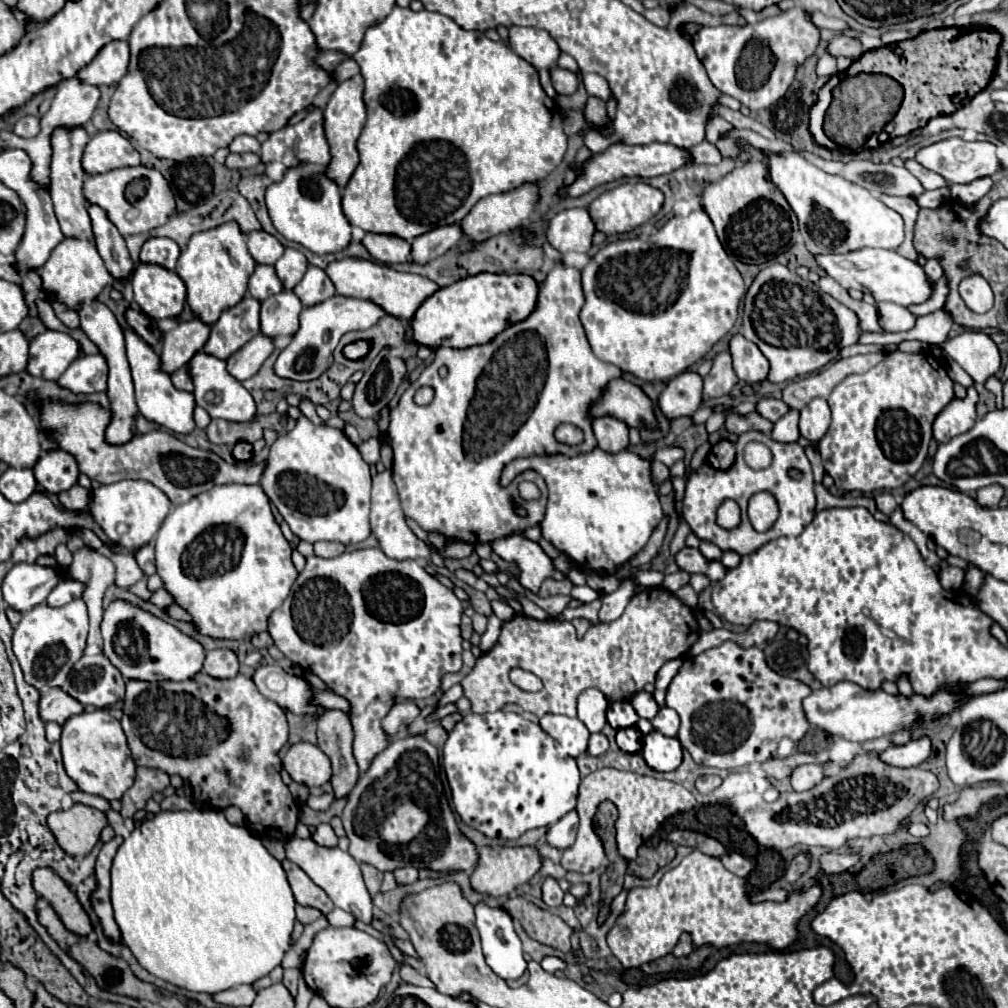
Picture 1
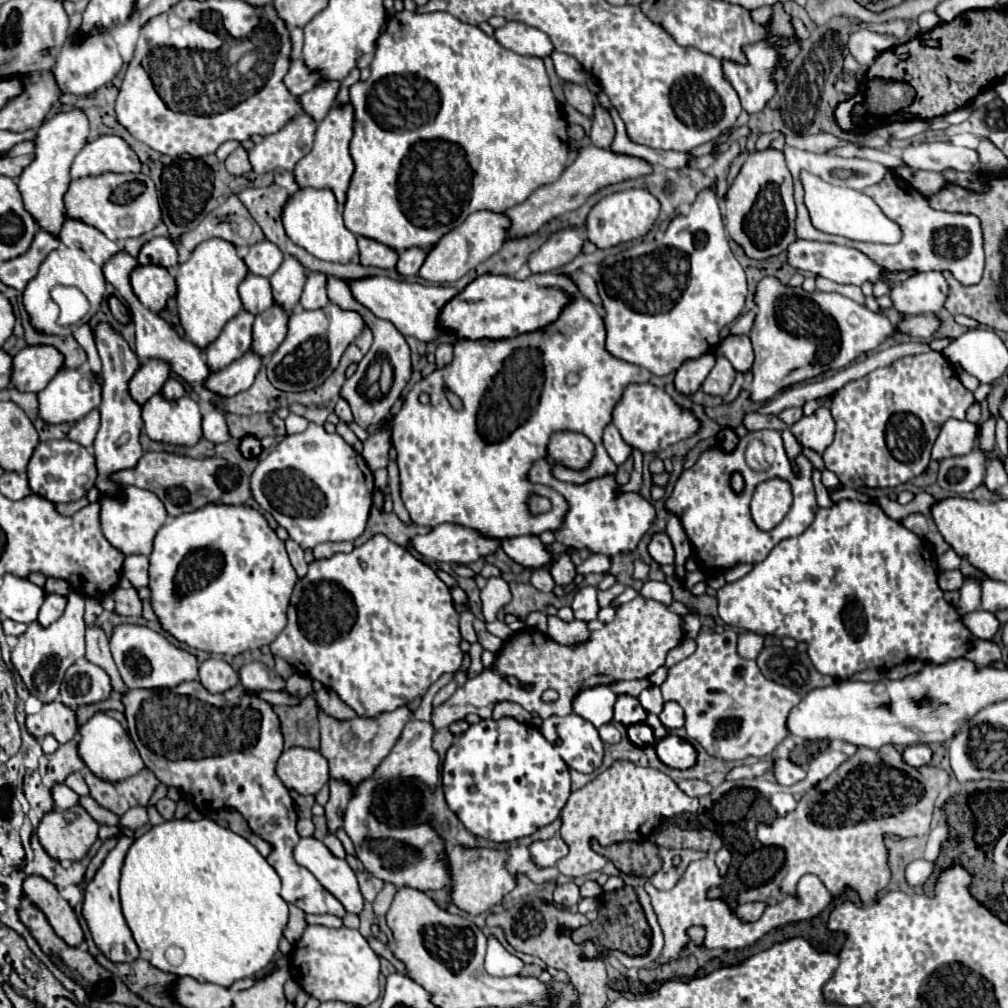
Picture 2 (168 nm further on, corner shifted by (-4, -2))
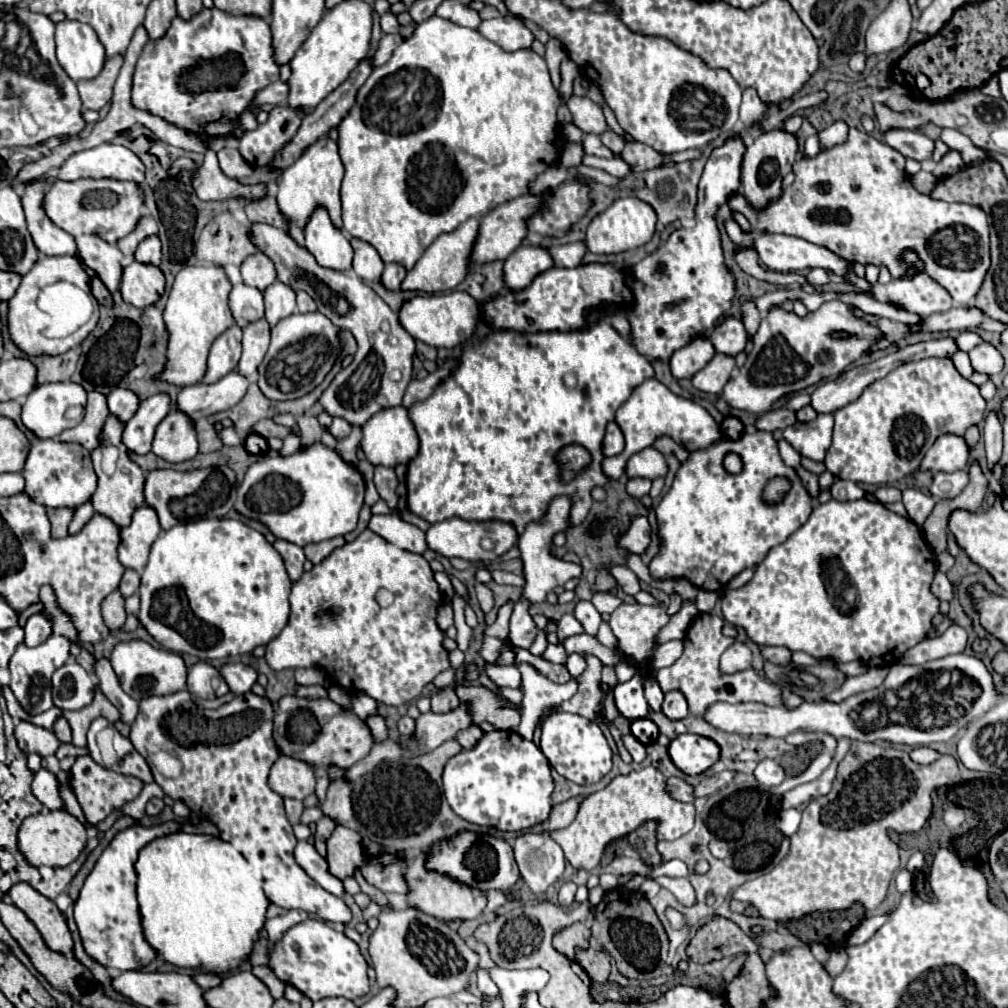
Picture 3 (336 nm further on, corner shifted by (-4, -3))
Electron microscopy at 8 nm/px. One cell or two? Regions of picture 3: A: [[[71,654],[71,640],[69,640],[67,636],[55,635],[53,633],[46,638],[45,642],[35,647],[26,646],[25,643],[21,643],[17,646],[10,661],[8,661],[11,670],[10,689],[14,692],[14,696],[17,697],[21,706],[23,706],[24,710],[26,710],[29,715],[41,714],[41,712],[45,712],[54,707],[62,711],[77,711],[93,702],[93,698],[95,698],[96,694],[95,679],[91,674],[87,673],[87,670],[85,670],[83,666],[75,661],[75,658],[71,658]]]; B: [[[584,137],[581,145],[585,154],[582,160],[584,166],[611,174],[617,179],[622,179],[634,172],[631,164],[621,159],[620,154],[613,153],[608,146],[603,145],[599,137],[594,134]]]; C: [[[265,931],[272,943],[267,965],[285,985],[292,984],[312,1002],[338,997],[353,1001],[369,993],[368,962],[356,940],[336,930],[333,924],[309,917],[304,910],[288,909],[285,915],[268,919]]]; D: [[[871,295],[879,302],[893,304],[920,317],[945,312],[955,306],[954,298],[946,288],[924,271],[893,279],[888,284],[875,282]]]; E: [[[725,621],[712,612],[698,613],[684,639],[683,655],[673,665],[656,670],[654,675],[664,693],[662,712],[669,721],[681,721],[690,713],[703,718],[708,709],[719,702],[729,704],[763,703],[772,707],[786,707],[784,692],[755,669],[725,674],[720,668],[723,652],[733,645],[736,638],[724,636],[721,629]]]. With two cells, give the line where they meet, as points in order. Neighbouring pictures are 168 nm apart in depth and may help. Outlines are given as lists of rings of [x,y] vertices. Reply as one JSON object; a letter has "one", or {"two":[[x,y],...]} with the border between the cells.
{"A":{"two":[[71,658],[51,676],[51,696],[54,706]]},"B":{"two":[[585,155],[592,154],[606,158],[619,157]]},"C":{"two":[[309,918],[295,923],[279,939],[272,943]]},"D":"one","E":{"two":[[664,693],[669,690],[677,690],[684,697],[689,712]]}}

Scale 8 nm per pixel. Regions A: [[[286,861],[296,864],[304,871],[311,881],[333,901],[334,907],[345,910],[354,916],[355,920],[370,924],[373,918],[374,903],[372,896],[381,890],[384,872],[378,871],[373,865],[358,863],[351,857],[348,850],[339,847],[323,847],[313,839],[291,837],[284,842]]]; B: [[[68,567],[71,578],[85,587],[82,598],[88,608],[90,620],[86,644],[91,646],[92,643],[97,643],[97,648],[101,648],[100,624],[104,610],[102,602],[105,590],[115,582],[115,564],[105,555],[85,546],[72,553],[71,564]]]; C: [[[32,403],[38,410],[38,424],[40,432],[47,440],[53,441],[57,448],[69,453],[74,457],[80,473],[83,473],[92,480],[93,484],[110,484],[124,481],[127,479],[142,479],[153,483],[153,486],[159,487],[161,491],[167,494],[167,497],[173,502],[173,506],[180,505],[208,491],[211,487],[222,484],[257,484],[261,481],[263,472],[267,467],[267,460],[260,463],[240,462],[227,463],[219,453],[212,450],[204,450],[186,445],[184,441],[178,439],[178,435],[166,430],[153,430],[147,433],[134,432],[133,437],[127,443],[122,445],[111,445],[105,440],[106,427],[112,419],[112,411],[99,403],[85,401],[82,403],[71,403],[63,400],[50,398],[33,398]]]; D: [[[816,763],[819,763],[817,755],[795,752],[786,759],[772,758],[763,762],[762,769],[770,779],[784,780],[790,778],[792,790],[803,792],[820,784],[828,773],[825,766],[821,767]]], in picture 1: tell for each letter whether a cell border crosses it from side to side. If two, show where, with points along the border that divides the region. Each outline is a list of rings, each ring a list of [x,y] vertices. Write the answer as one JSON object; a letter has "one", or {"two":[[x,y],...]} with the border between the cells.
{"A":{"two":[[360,864],[359,868],[363,882],[371,896]]},"B":"one","C":"one","D":{"two":[[815,764],[801,764],[792,771],[789,775],[790,777]]}}

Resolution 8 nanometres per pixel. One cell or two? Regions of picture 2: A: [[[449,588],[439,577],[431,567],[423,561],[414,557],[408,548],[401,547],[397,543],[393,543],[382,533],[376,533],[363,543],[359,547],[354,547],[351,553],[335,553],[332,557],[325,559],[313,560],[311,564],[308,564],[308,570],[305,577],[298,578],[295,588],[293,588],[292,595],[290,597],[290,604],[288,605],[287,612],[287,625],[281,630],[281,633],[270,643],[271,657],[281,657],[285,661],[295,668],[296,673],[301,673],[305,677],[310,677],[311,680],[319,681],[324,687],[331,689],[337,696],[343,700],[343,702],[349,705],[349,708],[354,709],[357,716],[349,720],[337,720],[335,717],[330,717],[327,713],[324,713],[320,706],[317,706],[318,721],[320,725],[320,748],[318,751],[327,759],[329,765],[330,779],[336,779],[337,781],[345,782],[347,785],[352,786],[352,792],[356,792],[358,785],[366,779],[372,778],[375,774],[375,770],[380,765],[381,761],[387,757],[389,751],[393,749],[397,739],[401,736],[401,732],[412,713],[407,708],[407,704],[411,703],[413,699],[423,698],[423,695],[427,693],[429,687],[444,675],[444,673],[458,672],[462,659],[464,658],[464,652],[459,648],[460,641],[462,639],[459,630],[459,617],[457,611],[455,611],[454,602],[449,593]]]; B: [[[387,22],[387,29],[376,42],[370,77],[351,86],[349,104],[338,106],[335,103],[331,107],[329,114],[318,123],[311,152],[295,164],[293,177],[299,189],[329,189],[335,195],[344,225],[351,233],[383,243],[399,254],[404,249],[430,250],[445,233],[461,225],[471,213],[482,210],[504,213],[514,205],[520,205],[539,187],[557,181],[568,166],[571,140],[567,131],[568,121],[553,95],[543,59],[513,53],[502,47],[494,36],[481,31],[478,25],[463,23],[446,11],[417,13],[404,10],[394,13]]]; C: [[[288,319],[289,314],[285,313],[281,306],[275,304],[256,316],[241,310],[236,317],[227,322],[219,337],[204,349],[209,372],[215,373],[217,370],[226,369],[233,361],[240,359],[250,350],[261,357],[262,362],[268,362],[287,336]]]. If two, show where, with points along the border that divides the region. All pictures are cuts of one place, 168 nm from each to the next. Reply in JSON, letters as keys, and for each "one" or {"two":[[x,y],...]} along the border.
{"A":{"two":[[405,706],[401,705],[374,716],[357,716]]},"B":{"two":[[349,103],[352,107],[352,137],[348,152],[352,159],[353,172],[342,209]]},"C":{"two":[[255,316],[251,325],[251,349]]}}

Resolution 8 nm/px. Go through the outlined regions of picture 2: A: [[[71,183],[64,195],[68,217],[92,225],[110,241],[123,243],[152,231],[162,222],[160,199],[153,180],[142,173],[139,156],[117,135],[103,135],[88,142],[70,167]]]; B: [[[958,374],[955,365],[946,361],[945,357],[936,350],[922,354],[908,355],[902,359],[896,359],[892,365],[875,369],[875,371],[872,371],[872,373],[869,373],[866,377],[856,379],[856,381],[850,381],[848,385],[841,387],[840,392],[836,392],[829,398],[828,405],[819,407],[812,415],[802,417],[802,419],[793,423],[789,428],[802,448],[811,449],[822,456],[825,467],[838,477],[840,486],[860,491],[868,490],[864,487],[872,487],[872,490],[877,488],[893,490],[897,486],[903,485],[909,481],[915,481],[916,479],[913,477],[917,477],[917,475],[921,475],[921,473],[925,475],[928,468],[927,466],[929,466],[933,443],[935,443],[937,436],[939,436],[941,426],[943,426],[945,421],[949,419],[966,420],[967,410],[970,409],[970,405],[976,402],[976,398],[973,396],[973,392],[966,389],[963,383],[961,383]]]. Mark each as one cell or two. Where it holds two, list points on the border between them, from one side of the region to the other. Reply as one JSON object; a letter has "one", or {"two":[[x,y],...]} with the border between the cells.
{"A":{"two":[[141,172],[103,172],[72,180]]},"B":{"two":[[828,404],[830,415],[835,423],[835,430],[833,439],[821,453],[822,455]]}}

